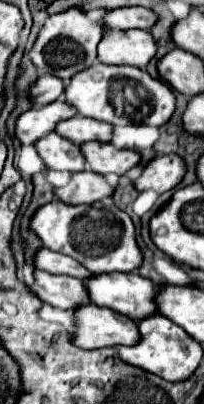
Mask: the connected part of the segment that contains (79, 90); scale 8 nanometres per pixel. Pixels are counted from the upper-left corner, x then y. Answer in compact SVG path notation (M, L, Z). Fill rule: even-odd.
M97 64L71 78L65 90L65 98L71 106L77 108L81 116L109 122L113 126L127 124L145 124L145 126L163 126L171 120L177 100L175 92L167 82L151 78L145 70L135 66L109 66Z

